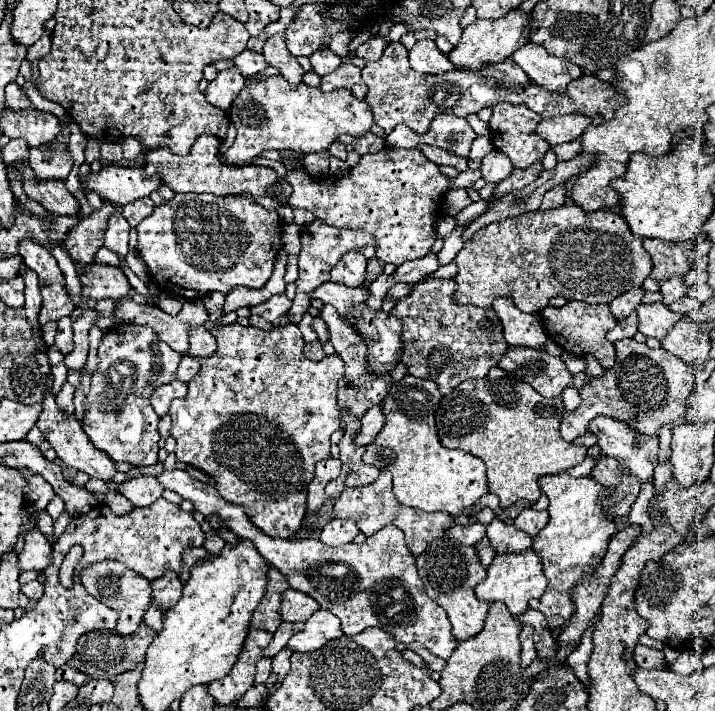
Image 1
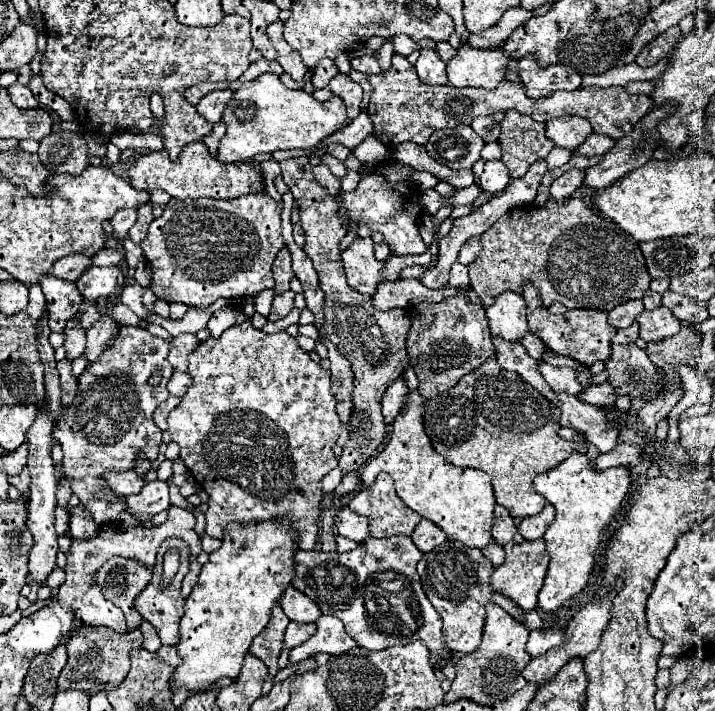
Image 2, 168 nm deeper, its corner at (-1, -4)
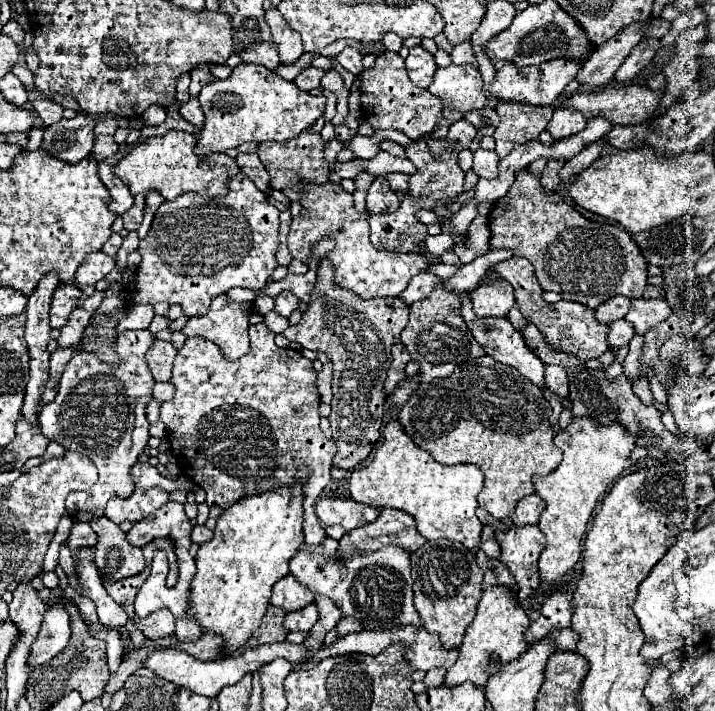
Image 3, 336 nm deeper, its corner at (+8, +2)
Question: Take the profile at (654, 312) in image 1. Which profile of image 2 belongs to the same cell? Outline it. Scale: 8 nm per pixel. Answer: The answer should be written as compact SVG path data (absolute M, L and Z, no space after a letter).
M658 306L656 310L644 310L636 320L640 324L640 338L646 342L666 340L682 328L682 322L674 318L666 306Z

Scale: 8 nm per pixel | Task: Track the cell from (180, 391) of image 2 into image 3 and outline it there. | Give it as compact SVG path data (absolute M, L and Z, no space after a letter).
M157 382L153 388L153 398L157 398L159 402L171 400L173 394L175 394L175 388L171 386L171 382Z

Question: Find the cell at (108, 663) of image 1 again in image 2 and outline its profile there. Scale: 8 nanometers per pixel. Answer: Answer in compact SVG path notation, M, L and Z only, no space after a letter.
M100 626L80 628L66 644L68 662L58 676L58 690L76 688L76 690L86 692L92 686L102 684L102 682L110 682L114 686L120 684L130 670L130 652L136 648L142 648L142 640L144 640L144 636L138 628L134 632L126 632L126 634L112 634L112 630L100 628Z

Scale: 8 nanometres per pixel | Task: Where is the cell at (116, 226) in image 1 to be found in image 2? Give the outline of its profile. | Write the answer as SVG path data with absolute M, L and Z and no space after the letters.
M120 210L116 212L116 216L112 218L112 236L118 240L118 242L124 242L126 236L128 236L128 230L130 226L136 222L136 210Z

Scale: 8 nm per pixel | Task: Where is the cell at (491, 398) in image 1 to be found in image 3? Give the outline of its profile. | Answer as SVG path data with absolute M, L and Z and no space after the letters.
M491 356L465 362L457 366L447 378L419 384L407 404L399 412L399 424L405 434L423 450L427 450L439 464L475 464L483 470L485 486L477 496L481 508L493 518L505 518L515 508L517 500L535 492L531 478L551 474L561 462L561 450L553 444L553 428L549 424L551 406L543 392L527 382L515 368L495 362Z

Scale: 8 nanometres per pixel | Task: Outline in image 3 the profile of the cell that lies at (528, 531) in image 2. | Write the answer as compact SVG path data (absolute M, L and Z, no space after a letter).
M531 494L527 498L521 498L515 506L515 510L509 514L515 526L525 526L525 524L539 524L539 516L545 510L545 502L537 496Z

